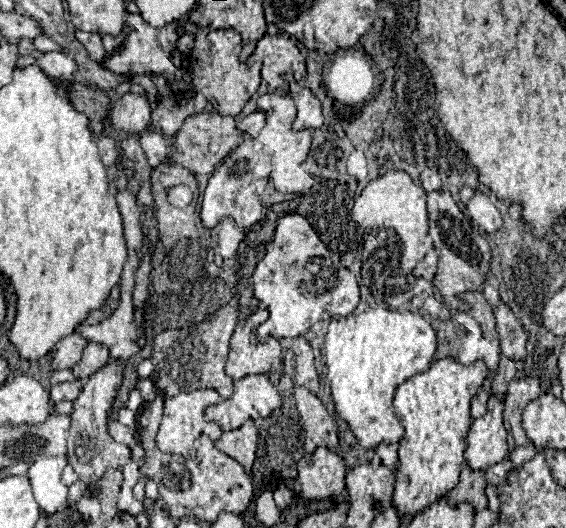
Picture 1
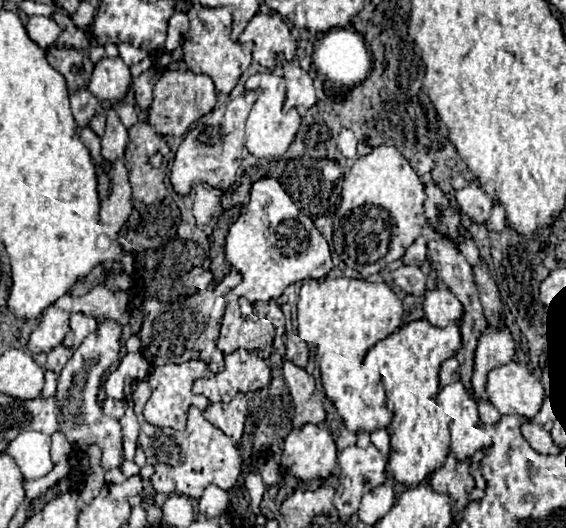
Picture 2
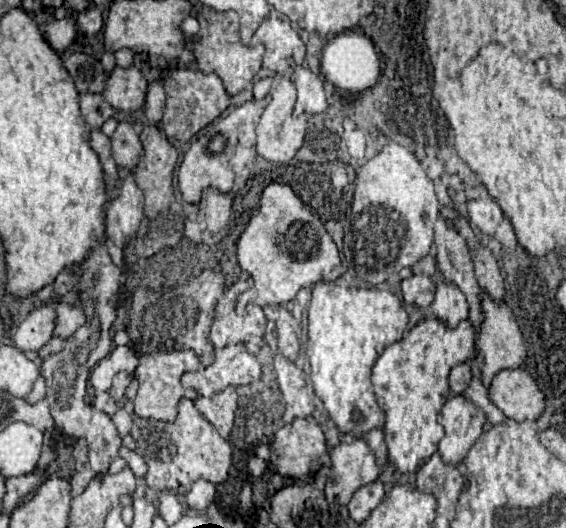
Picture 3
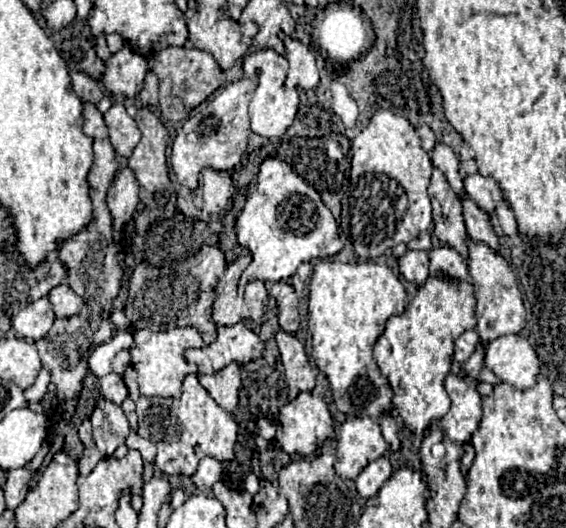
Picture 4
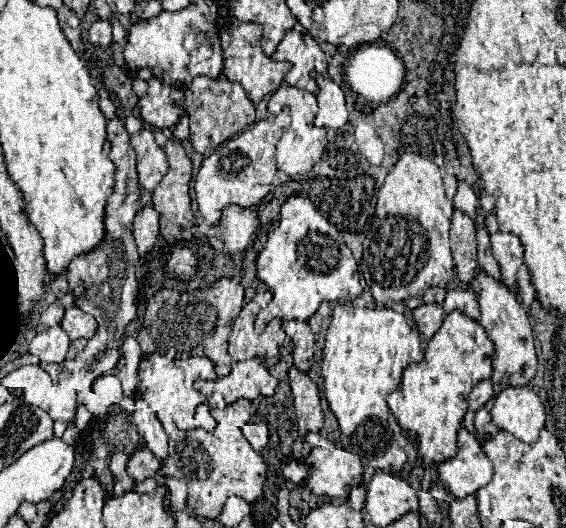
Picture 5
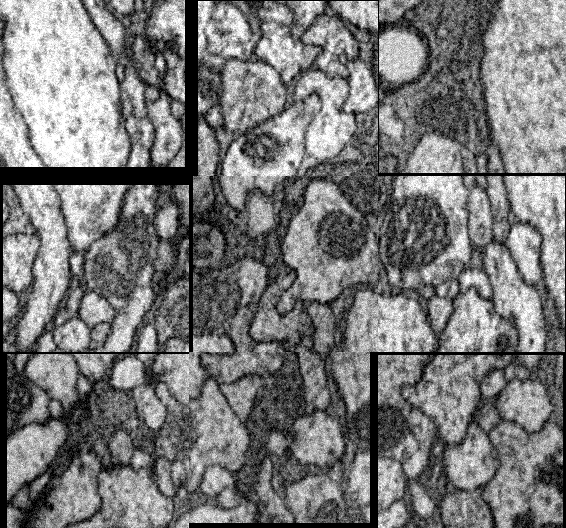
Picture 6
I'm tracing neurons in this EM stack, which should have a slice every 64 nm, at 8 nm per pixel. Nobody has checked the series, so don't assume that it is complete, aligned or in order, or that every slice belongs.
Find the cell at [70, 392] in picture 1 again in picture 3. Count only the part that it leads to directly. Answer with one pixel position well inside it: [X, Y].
[56, 345]

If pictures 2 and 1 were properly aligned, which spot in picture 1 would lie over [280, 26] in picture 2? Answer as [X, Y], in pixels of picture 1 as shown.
[289, 46]

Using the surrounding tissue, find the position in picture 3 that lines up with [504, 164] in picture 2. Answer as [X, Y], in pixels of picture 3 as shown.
[514, 170]

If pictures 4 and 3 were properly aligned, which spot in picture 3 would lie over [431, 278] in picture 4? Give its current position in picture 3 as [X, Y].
[431, 308]

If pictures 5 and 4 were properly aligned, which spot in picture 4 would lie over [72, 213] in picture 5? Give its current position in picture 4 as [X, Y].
[49, 188]

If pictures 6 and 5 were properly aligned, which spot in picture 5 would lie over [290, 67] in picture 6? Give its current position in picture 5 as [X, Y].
[260, 83]

